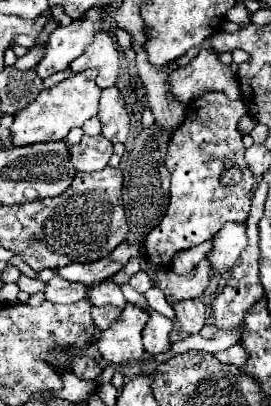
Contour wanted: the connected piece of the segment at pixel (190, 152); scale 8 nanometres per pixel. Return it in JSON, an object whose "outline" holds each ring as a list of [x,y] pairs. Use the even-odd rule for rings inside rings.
{"outline":[[[208,92],[190,106],[194,114],[186,114],[184,124],[172,134],[164,158],[172,178],[168,212],[144,240],[148,260],[162,268],[170,266],[176,252],[212,240],[224,222],[244,222],[252,202],[254,176],[244,162],[244,146],[238,132],[238,122],[248,112],[244,102],[234,102],[222,92]],[[226,168],[238,168],[242,172],[242,182],[234,186],[222,184],[220,178]]]}

